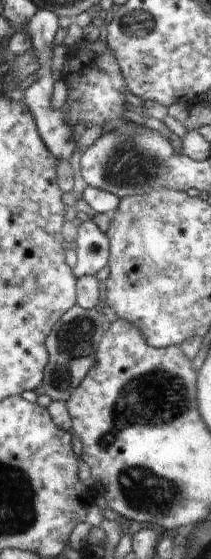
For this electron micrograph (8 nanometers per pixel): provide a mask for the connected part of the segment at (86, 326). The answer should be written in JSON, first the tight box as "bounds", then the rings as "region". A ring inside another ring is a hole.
{"bounds":[42,305,105,403],"region":[[[97,305],[90,310],[73,306],[54,323],[54,327],[45,339],[45,350],[48,351],[49,359],[44,369],[44,380],[42,381],[42,391],[52,401],[66,403],[78,385],[82,383],[82,379],[95,365],[96,353],[98,353],[100,341],[105,333],[103,328],[105,321],[103,309]]]}

